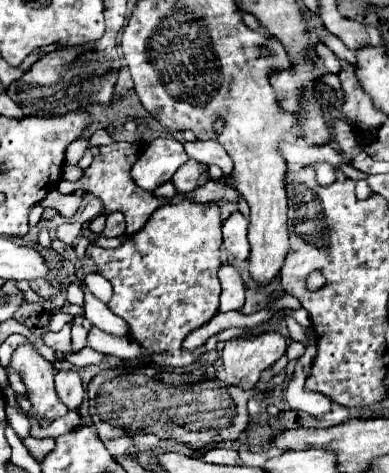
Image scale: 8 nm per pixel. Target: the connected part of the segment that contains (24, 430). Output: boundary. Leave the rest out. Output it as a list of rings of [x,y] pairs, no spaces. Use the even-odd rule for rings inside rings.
[[[6,407],[6,415],[10,417],[10,423],[12,423],[12,427],[14,427],[14,431],[22,437],[22,439],[26,439],[26,437],[30,437],[30,423],[28,423],[28,419],[26,419],[26,413],[22,413],[20,409],[14,409],[14,407]]]

